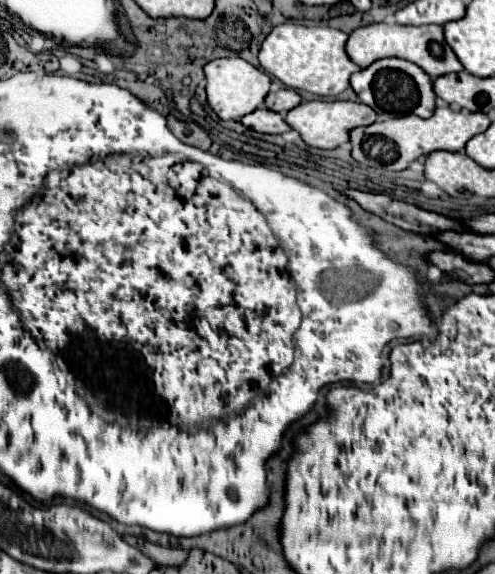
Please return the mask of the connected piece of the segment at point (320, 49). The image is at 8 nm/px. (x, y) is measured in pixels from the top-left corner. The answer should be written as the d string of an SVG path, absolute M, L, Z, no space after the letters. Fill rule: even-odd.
M284 23L274 27L264 39L258 59L260 65L286 87L304 89L322 97L336 97L350 85L350 75L360 71L360 67L348 59L346 41L348 35L340 29Z

